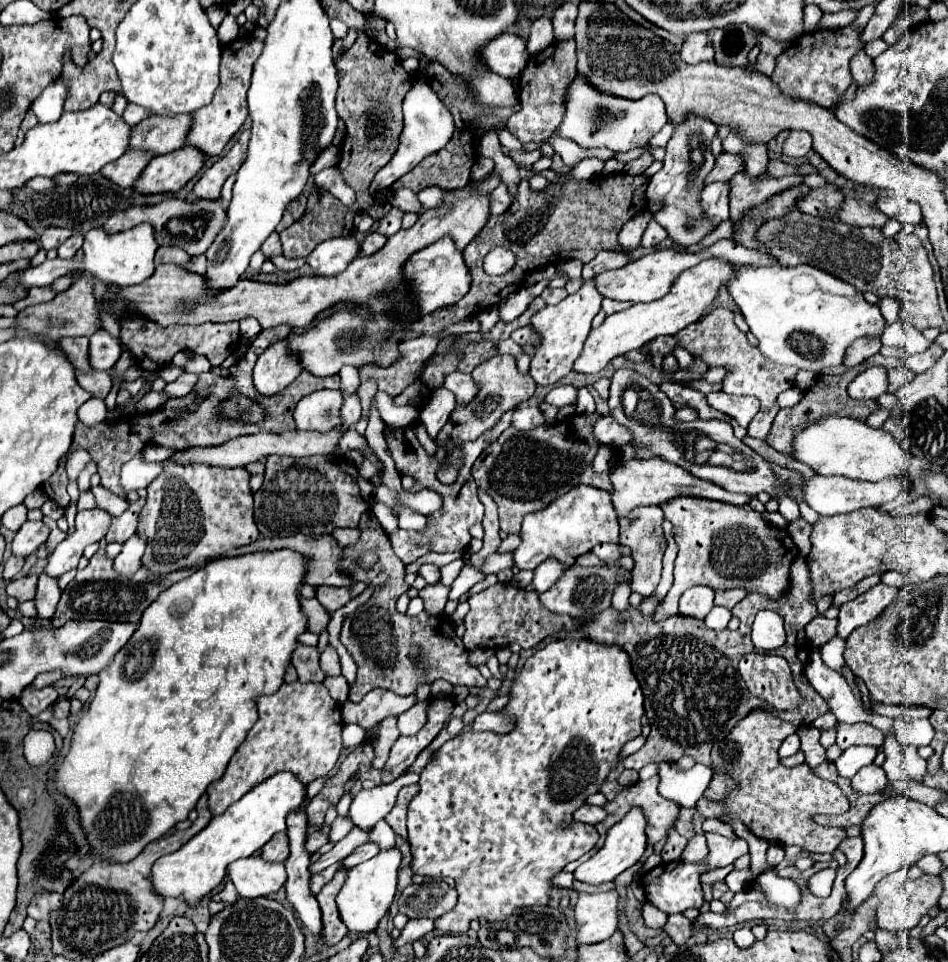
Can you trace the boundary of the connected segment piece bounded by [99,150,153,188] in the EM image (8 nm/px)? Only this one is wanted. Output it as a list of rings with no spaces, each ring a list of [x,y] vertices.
[[[127,150],[117,162],[111,162],[109,166],[101,168],[99,174],[103,174],[107,180],[121,188],[129,188],[139,178],[151,158],[153,156],[149,154],[141,154],[141,150]]]

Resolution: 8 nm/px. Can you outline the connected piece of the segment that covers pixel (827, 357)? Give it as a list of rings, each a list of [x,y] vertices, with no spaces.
[[[735,266],[727,292],[759,340],[759,348],[763,346],[763,354],[777,364],[791,364],[813,372],[819,372],[823,366],[841,366],[845,350],[855,338],[881,336],[885,328],[879,306],[871,306],[855,286],[813,266]]]

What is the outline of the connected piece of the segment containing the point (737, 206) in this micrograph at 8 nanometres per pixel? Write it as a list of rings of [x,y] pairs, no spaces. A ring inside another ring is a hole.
[[[745,170],[737,172],[735,178],[729,178],[729,194],[731,194],[731,220],[739,220],[753,206],[771,198],[777,192],[783,192],[795,184],[801,184],[801,176],[783,176],[773,178],[769,174],[749,178]]]

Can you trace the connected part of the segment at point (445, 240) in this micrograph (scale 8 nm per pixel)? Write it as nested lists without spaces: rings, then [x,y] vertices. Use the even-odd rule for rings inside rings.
[[[443,236],[435,244],[415,252],[403,266],[403,278],[412,286],[420,318],[439,308],[457,304],[469,292],[469,286],[471,286],[471,274],[467,270],[463,254],[457,250],[455,242],[449,236]]]

